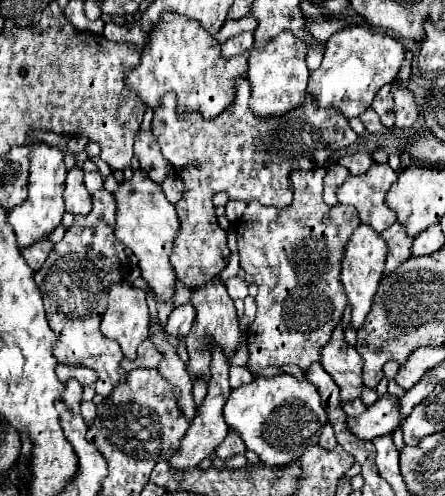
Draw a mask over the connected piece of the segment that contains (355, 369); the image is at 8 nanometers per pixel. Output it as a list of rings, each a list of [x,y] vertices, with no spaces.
[[[338,324],[332,332],[330,342],[322,348],[320,364],[332,376],[332,380],[340,388],[342,400],[354,400],[360,396],[362,384],[362,358],[358,356],[356,348],[346,344],[344,328]]]

